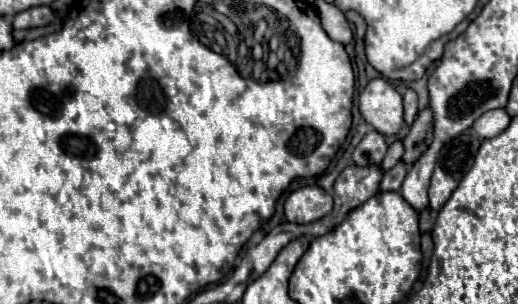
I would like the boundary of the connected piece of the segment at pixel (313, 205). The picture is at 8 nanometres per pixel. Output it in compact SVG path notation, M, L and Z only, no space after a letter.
M304 186L294 190L284 202L284 216L288 222L308 224L332 210L332 196L320 186Z

